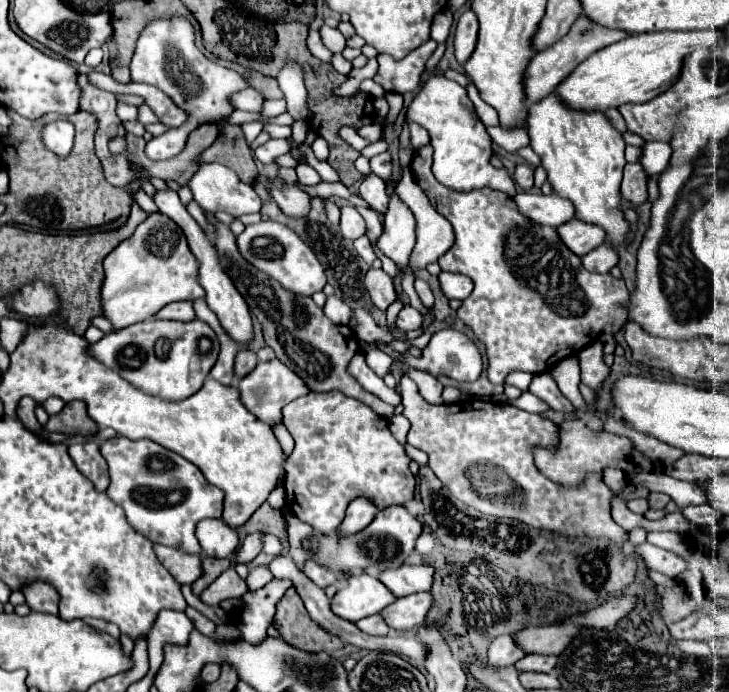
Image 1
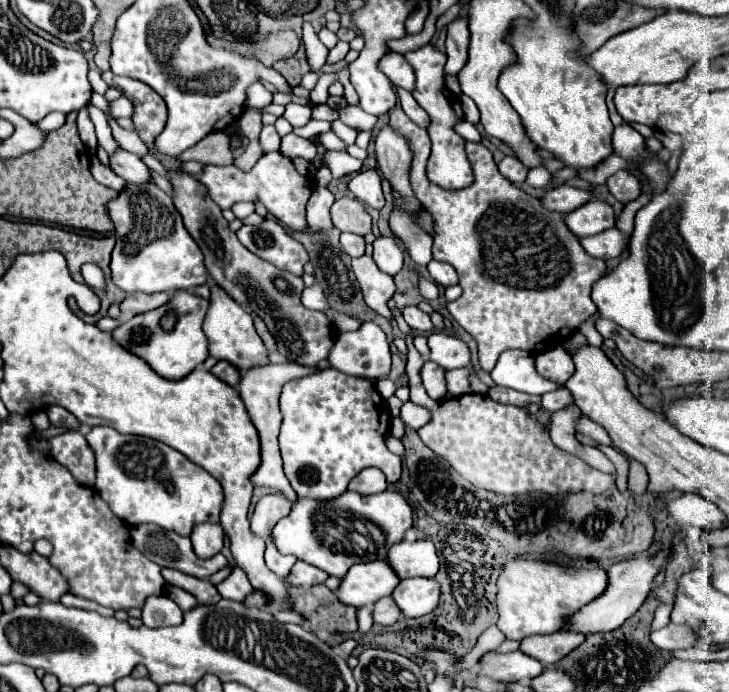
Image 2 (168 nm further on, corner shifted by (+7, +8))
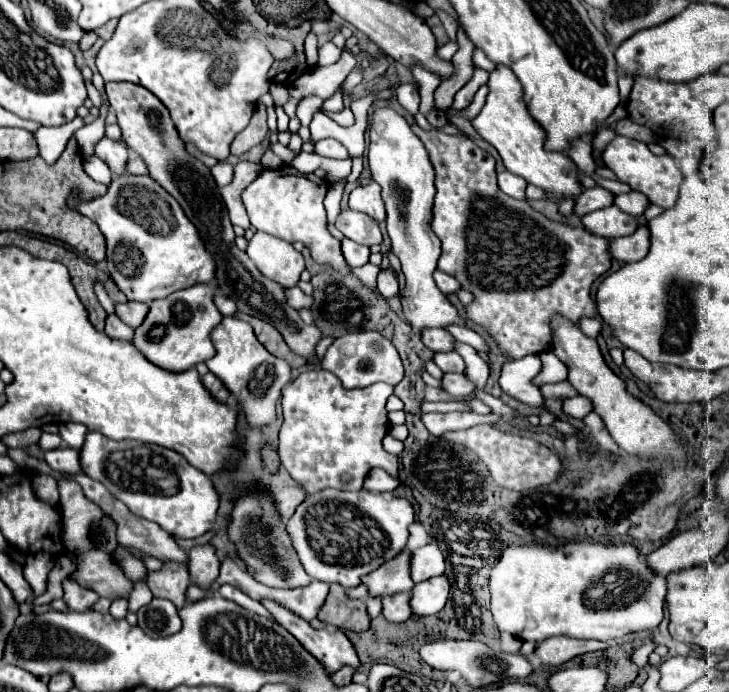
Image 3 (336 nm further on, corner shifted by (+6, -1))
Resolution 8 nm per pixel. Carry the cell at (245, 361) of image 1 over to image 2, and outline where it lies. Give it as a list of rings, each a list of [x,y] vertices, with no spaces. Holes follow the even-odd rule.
[[[218,361],[214,367],[212,367],[212,373],[218,377],[218,379],[222,379],[224,383],[228,383],[228,385],[238,385],[238,381],[240,381],[240,369],[238,367],[234,367],[232,363],[228,363],[228,361]]]

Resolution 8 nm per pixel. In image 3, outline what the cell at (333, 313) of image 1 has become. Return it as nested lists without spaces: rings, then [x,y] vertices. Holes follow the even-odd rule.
[[[285,288],[285,298],[287,298],[287,304],[295,310],[301,310],[301,308],[309,308],[311,302],[313,302],[313,296],[307,296],[301,292],[301,288]]]

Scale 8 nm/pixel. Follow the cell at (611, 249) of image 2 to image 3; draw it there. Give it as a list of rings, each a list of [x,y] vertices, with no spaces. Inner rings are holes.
[[[641,226],[641,228],[637,228],[637,232],[633,232],[627,238],[615,238],[611,242],[609,250],[615,260],[635,262],[635,260],[641,260],[649,252],[649,246],[651,246],[649,228]]]

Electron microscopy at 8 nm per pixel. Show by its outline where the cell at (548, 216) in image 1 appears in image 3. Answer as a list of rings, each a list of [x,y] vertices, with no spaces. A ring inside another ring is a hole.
[[[595,186],[595,188],[589,188],[589,190],[583,190],[581,196],[575,200],[575,214],[577,216],[585,216],[593,210],[599,210],[599,208],[607,208],[613,204],[613,194],[601,186]]]

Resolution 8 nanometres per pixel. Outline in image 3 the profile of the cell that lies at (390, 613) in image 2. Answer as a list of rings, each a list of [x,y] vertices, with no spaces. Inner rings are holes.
[[[399,592],[395,596],[385,596],[383,598],[383,616],[391,622],[405,622],[409,620],[411,612],[411,592]]]

